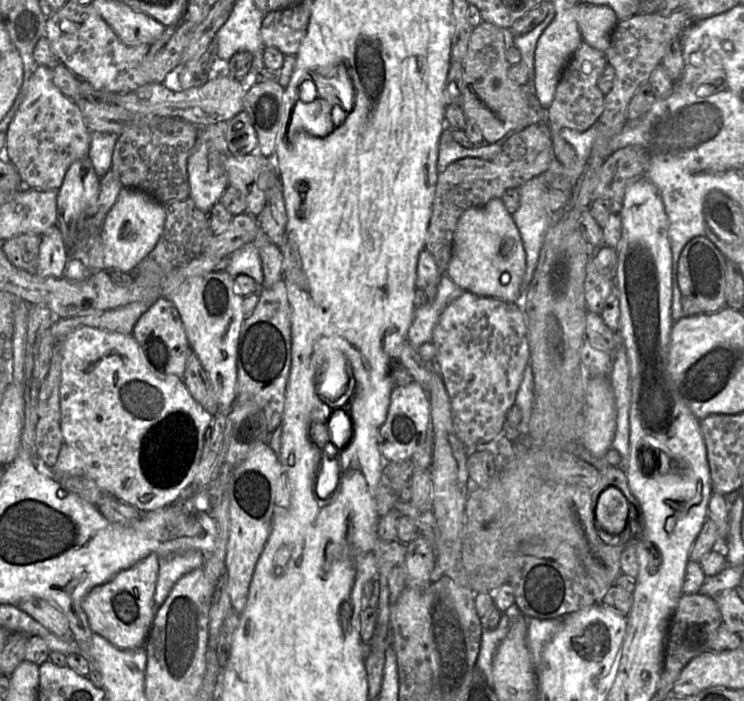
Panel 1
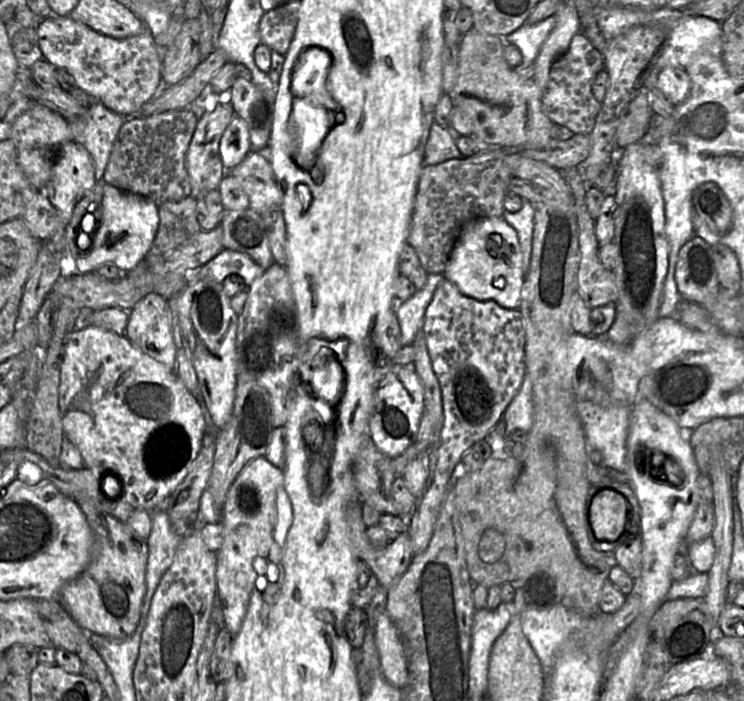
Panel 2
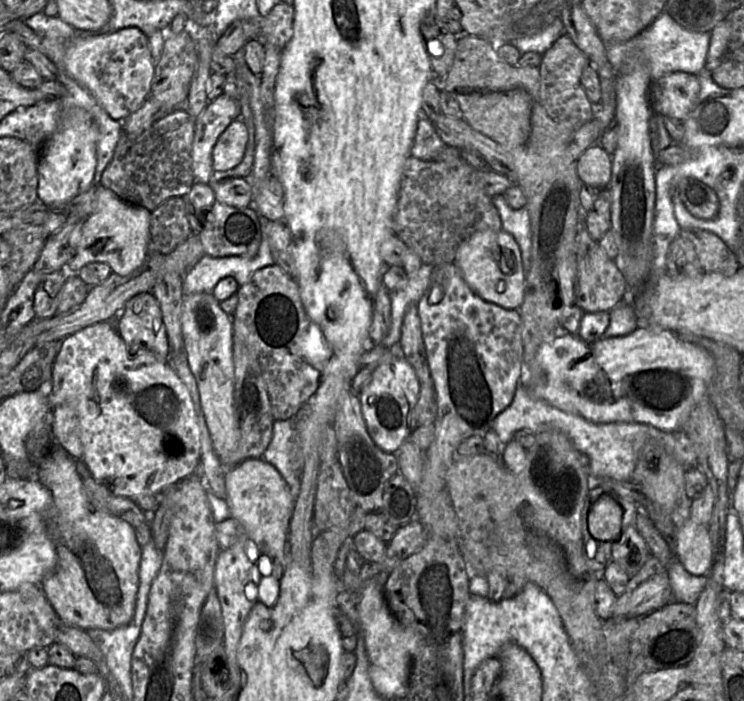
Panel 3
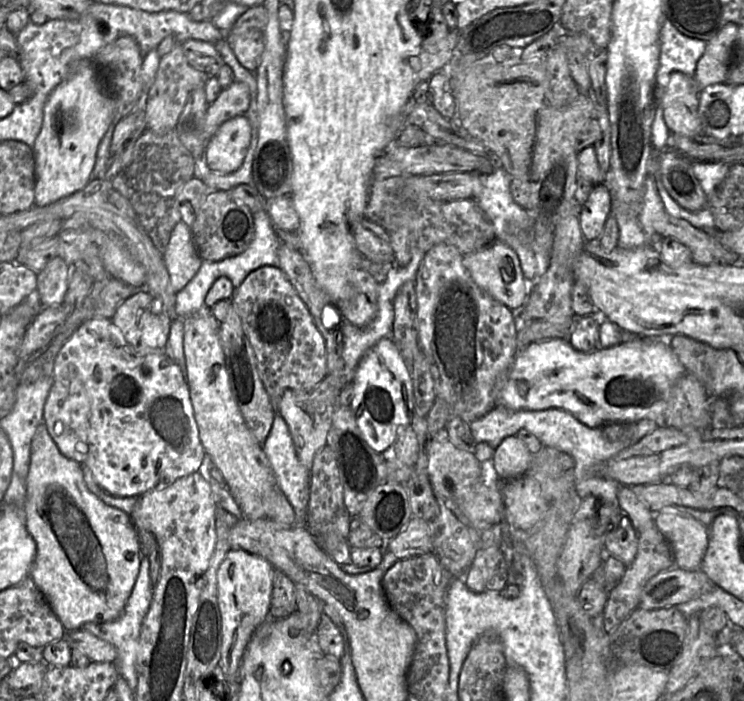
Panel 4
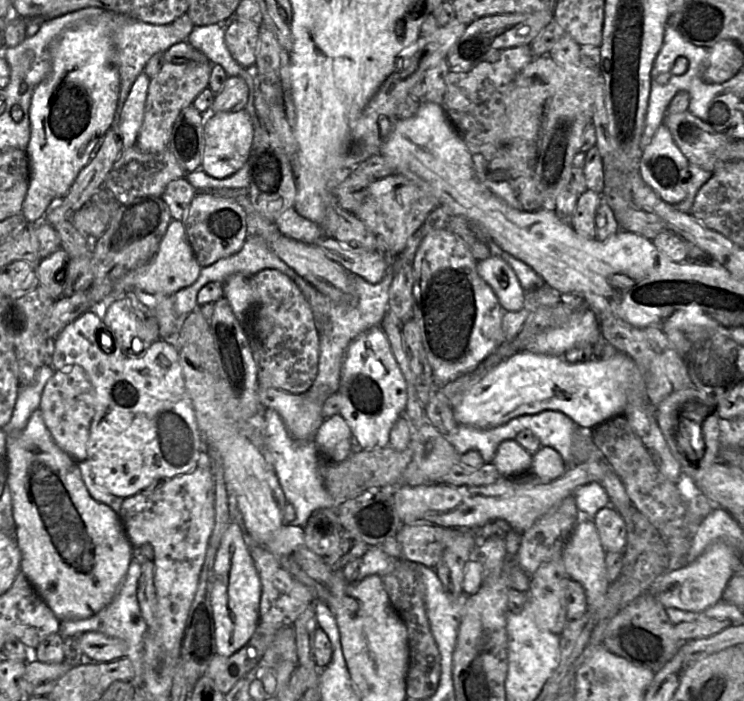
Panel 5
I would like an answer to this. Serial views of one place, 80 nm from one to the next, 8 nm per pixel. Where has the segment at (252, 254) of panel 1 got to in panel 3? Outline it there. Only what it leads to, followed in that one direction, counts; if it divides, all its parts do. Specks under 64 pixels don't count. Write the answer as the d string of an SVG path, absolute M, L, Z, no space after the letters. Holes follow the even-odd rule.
M260 215L262 240L255 256L203 256L183 276L183 296L200 292L212 292L217 283L227 276L235 278L237 283L242 286L251 279L257 270L275 264L266 236L265 220L267 218Z

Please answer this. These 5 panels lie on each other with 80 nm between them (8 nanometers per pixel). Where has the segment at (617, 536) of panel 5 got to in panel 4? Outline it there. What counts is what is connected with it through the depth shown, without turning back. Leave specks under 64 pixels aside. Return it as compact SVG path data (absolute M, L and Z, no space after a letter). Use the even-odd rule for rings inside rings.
M623 515L618 527L604 539L606 556L619 559L625 567L635 559L638 551L637 532L627 516Z

